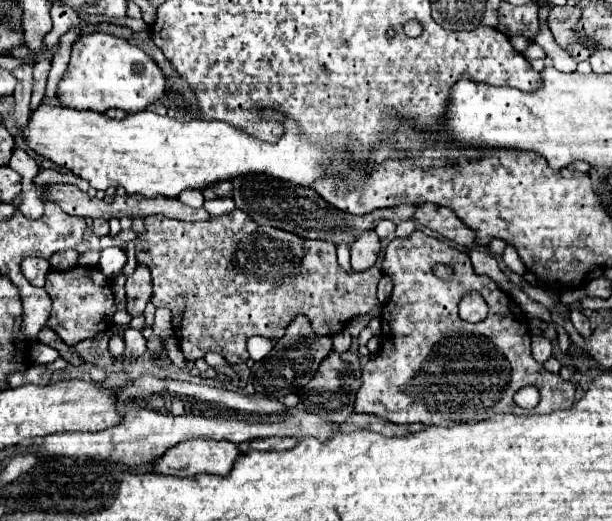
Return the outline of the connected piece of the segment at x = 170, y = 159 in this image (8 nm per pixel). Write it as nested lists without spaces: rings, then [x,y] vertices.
[[[42,103],[32,111],[28,125],[22,131],[26,145],[66,167],[76,177],[82,177],[94,189],[106,191],[108,187],[124,187],[128,195],[140,193],[144,197],[178,197],[184,189],[204,189],[218,181],[228,181],[248,173],[264,173],[296,185],[310,187],[316,177],[322,177],[330,167],[330,157],[342,155],[328,147],[314,147],[304,135],[298,133],[296,121],[276,111],[260,111],[262,117],[278,119],[286,133],[278,143],[264,143],[248,137],[224,121],[176,121],[168,115],[140,111],[124,119],[110,119],[96,111],[78,111],[64,105]]]

